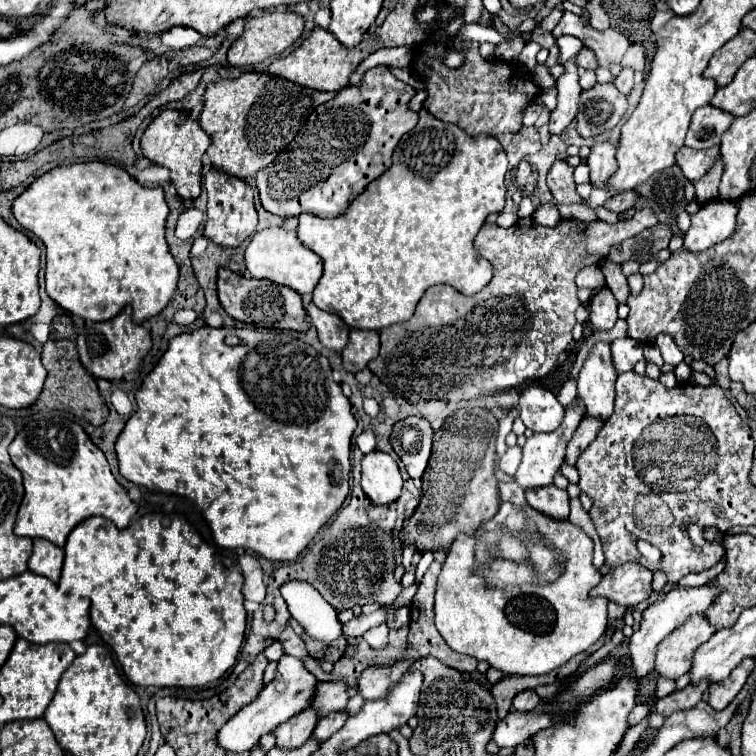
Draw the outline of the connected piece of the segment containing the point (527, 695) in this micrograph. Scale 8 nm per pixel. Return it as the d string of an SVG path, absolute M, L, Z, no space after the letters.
M524 690L524 692L520 692L520 694L514 696L512 708L514 710L522 710L522 712L530 712L530 710L536 708L538 702L540 702L540 696L534 690Z

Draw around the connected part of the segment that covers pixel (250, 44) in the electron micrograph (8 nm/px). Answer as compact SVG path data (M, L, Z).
M262 12L258 16L248 16L246 18L246 26L242 36L230 46L228 50L228 62L232 66L254 66L270 56L282 54L284 50L288 50L304 32L304 18L296 12Z

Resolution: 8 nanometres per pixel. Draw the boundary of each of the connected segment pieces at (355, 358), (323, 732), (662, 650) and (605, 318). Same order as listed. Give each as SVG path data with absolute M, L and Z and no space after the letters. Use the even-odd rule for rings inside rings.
M352 330L350 342L342 352L344 368L352 374L360 372L368 366L370 360L378 356L380 350L380 336L374 330Z
M332 712L330 716L326 716L326 718L322 718L322 720L318 722L318 726L316 726L314 732L312 732L312 738L314 738L318 744L322 744L322 742L328 740L334 732L338 732L338 730L344 726L346 720L348 720L348 714L346 714L346 712Z
M704 614L692 616L682 628L676 628L656 650L656 672L664 678L678 680L690 670L694 650L710 640L716 630Z
M604 288L590 300L590 322L596 330L608 330L612 324L616 324L618 314L616 314L618 302L614 300L612 292Z

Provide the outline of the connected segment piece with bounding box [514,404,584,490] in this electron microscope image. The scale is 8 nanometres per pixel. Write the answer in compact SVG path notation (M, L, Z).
M572 404L570 408L566 408L566 416L562 420L562 424L554 430L554 432L548 432L548 434L532 434L524 448L522 448L522 462L518 466L518 472L514 474L514 482L518 486L522 486L524 490L528 488L544 488L544 486L550 486L552 484L552 476L560 470L562 462L564 462L564 450L566 450L566 444L568 440L572 438L574 430L578 428L580 420L584 416L584 410L576 404Z

